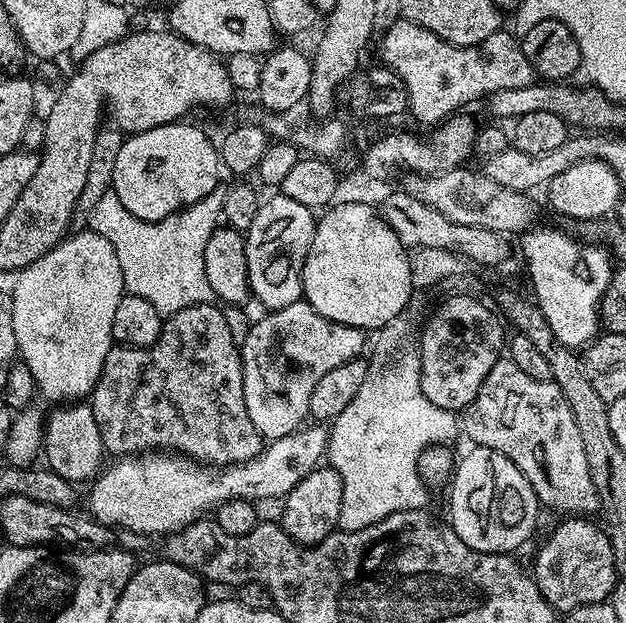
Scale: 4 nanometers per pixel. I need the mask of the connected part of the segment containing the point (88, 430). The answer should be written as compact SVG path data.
M61 403L50 417L43 421L44 464L55 475L80 483L92 482L102 472L101 460L107 457L103 447L103 435L99 435L99 423L95 423L93 406L89 403Z

